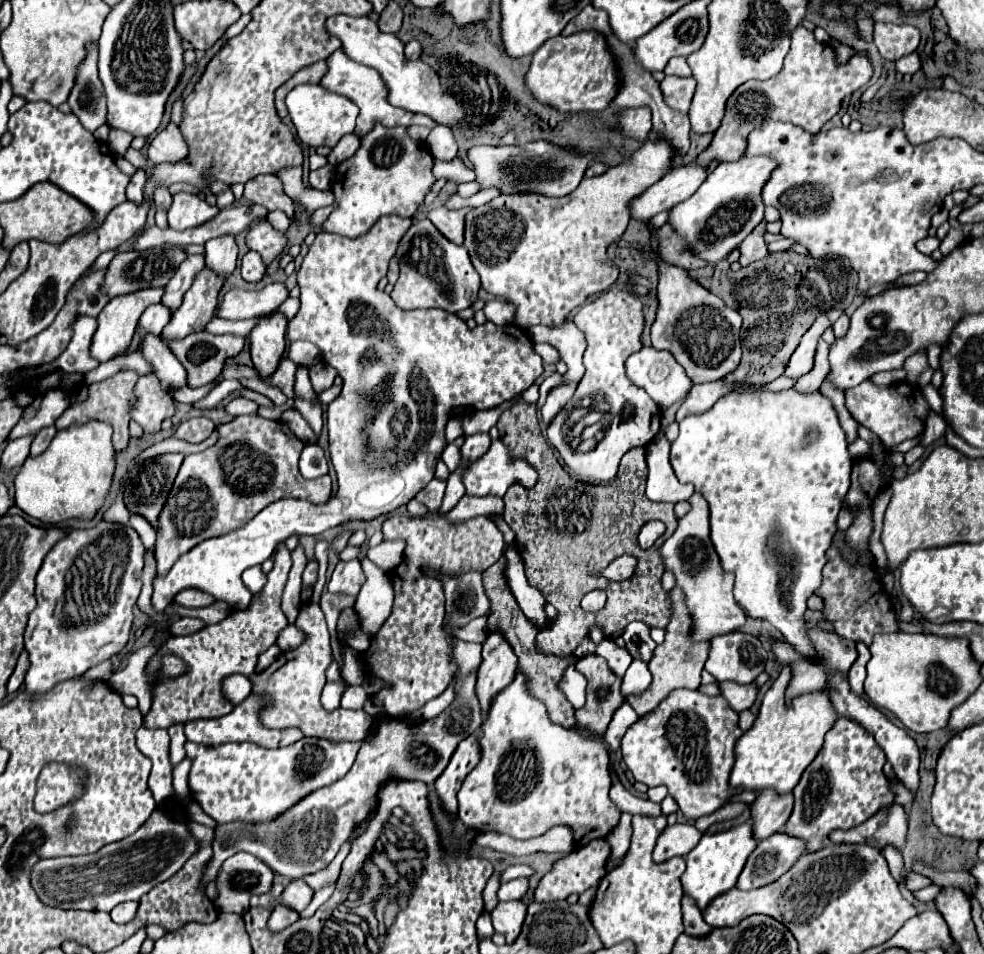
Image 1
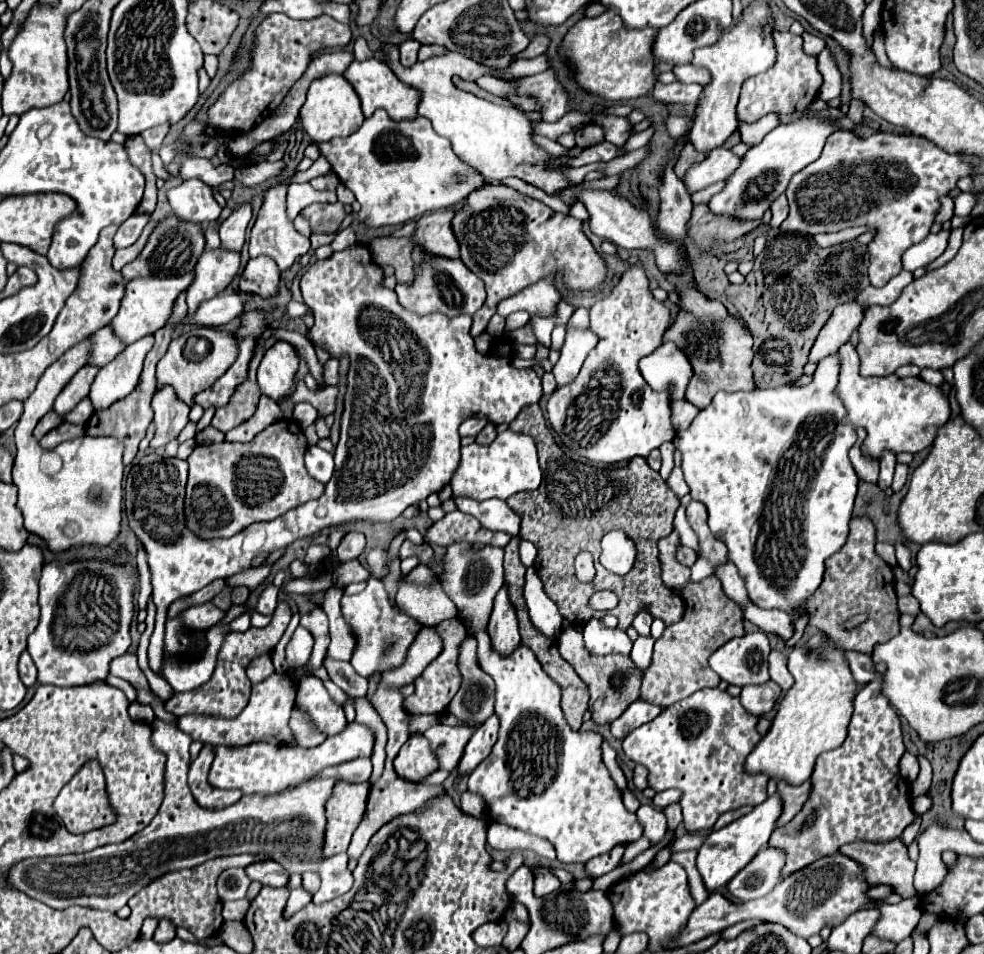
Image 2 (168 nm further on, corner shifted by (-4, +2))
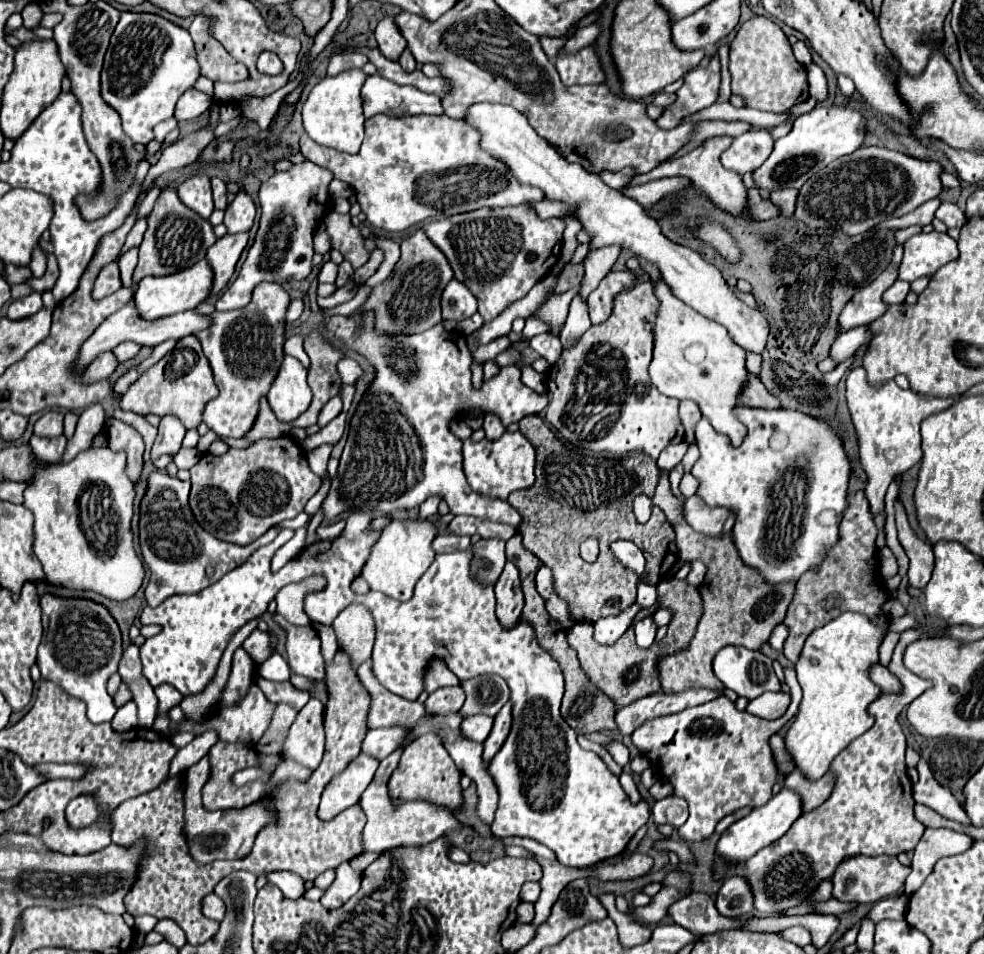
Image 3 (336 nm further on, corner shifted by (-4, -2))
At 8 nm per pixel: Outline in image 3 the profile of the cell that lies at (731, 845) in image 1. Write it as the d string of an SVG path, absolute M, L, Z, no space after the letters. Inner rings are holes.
M783 788L765 806L755 808L751 814L747 814L739 822L731 824L725 830L725 834L719 838L719 842L717 842L717 854L723 856L729 862L743 862L743 860L747 860L755 852L759 852L761 848L777 842L791 828L791 824L801 816L801 812L803 812L801 796L797 792L793 792L793 790L789 790L789 788Z

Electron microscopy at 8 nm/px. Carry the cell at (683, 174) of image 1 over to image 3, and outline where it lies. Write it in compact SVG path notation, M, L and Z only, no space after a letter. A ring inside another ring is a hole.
M753 128L731 142L731 146L721 154L721 164L737 174L753 172L767 160L773 144L775 140L769 130Z

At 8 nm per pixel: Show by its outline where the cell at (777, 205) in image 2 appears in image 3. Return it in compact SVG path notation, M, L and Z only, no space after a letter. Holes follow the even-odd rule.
M773 190L771 198L777 202L777 206L781 206L781 214L789 216L795 212L795 200L797 200L797 190Z

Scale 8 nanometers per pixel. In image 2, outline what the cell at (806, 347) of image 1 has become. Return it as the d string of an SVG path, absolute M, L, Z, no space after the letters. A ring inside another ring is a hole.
M855 300L837 306L825 326L821 328L811 352L809 352L809 362L819 362L827 354L835 354L843 342L849 340L851 332L859 326L863 318L865 308L859 306Z

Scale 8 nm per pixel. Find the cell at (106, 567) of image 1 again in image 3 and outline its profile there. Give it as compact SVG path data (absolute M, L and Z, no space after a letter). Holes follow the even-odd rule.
M45 594L41 598L41 610L43 610L43 640L39 646L39 656L37 656L37 664L41 670L41 676L45 680L51 680L59 686L63 686L71 696L83 698L83 702L87 704L87 718L95 724L101 722L111 722L117 710L113 704L113 698L107 694L107 680L113 672L117 672L117 664L119 658L123 654L121 650L121 632L117 622L113 620L113 616L107 612L105 606L89 602L89 600L63 600L63 598L55 598L51 594Z

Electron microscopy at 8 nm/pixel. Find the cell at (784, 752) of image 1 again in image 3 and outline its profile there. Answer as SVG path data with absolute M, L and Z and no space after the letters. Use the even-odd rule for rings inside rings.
M861 612L839 614L809 634L801 658L795 664L803 700L785 736L787 750L809 780L821 778L833 758L845 750L853 738L859 738L873 726L875 718L871 718L867 704L875 702L881 688L871 682L869 670L879 660L879 646L885 634L887 630L883 626L873 624L873 620Z

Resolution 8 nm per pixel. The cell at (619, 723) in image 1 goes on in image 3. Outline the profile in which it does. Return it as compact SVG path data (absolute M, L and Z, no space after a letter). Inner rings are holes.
M687 688L677 694L649 694L645 698L639 698L637 702L631 702L617 710L615 722L619 726L619 732L623 736L631 736L635 728L639 728L643 722L653 720L657 716L675 714L691 706L699 706L705 702L711 702L719 698L723 692L709 690L709 688Z

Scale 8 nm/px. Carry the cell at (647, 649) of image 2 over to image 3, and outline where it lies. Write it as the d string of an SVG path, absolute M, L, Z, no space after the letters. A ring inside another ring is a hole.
M647 614L645 618L641 618L637 624L635 624L635 636L637 636L637 644L641 648L649 648L653 642L655 642L655 634L657 634L657 624L653 622L653 616Z

